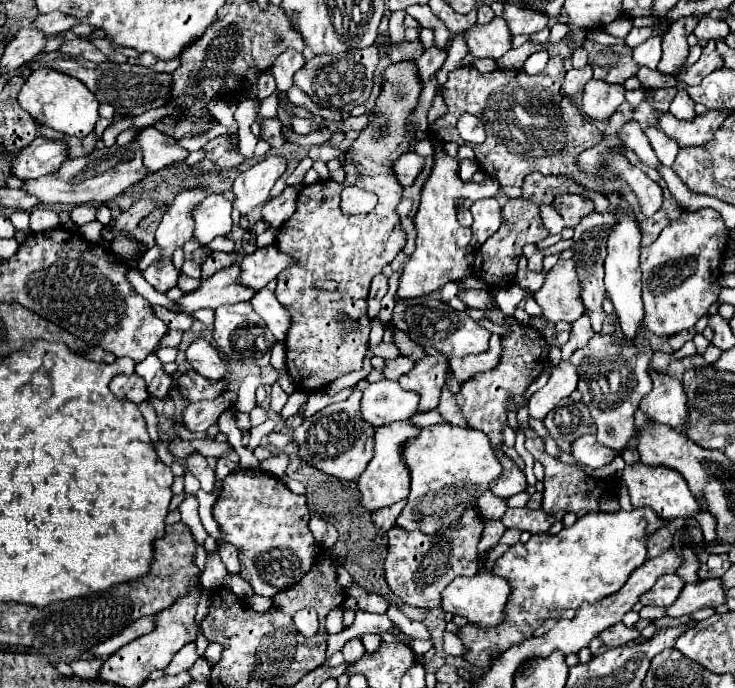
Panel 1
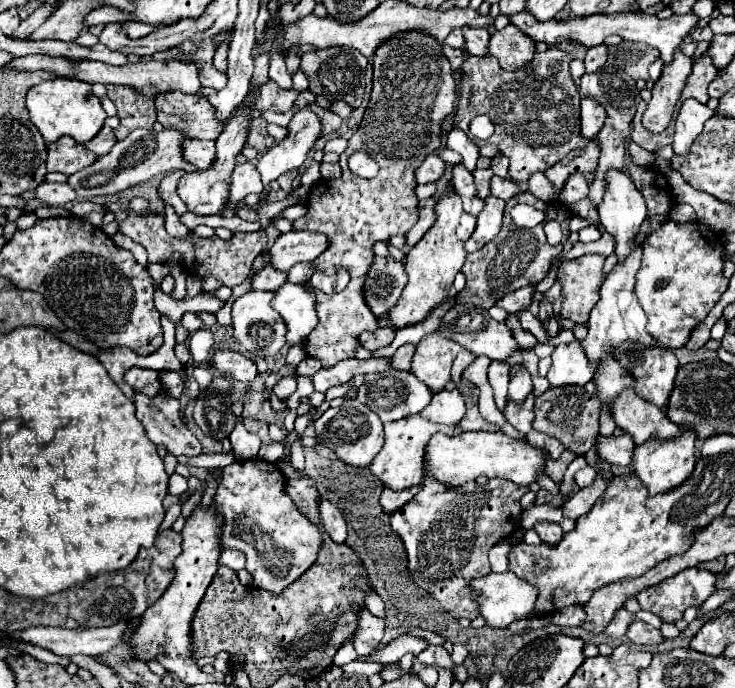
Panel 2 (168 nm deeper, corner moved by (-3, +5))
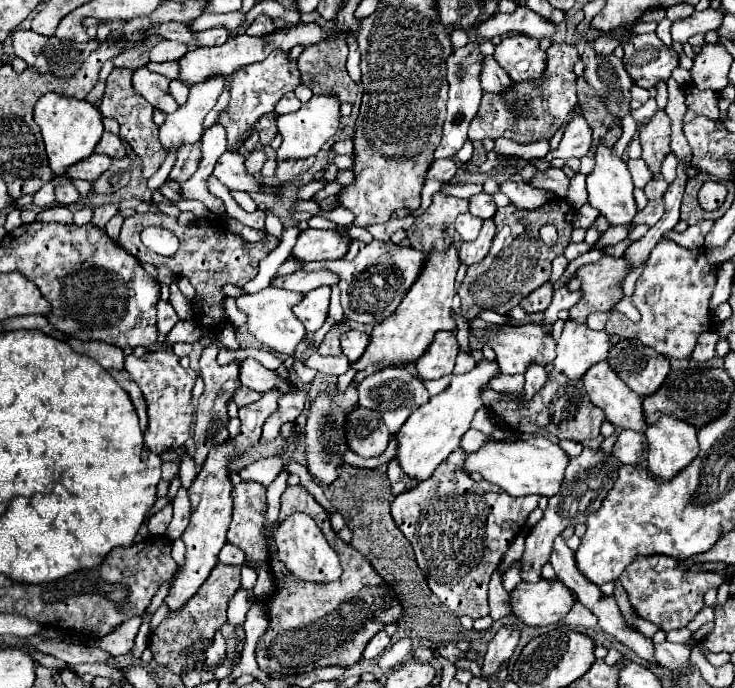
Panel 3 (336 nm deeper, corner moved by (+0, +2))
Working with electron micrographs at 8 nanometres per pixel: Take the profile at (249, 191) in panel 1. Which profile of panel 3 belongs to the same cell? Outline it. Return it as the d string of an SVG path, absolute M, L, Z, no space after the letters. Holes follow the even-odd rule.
M323 94L323 96L313 96L297 112L279 116L277 118L277 128L279 128L279 134L283 136L283 144L277 150L277 162L281 162L281 160L299 160L299 158L315 156L315 154L307 154L307 152L311 152L309 150L311 148L311 142L317 142L319 144L319 148L317 148L317 152L319 152L321 146L331 136L335 136L335 132L339 130L339 118L341 118L339 106L341 106L341 102L339 102L339 98L335 94Z

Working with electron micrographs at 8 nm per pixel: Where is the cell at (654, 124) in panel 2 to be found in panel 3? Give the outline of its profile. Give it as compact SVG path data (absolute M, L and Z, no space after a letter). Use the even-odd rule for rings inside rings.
M659 110L649 124L641 126L639 140L643 146L641 158L647 162L649 170L653 172L653 178L661 174L661 164L665 156L671 152L669 148L669 136L671 136L671 120L663 110Z

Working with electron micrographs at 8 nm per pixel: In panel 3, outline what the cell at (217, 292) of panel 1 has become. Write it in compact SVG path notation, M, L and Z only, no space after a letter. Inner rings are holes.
M299 270L299 272L293 272L289 276L279 276L271 282L271 286L277 286L277 288L287 288L287 290L293 290L293 292L311 292L319 286L333 286L339 282L339 276L331 270L313 270L313 272L307 272L307 270Z

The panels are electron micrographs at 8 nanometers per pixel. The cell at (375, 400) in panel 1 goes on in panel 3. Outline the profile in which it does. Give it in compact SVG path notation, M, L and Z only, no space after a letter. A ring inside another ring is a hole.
M389 368L387 372L375 372L359 384L359 406L381 412L385 424L391 428L393 434L405 424L405 420L411 416L415 408L427 402L429 402L427 388L423 386L423 382L417 376L413 376L405 368Z

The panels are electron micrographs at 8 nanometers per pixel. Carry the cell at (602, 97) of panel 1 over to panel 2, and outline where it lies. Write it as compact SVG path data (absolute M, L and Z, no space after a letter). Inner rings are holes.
M582 99L582 135L594 139L606 121L606 109L596 99Z

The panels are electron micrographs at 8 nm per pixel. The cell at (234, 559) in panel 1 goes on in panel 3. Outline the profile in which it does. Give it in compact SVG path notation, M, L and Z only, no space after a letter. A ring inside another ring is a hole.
M229 542L223 546L223 550L219 554L219 562L223 562L223 564L243 564L243 560L245 560L243 550Z

